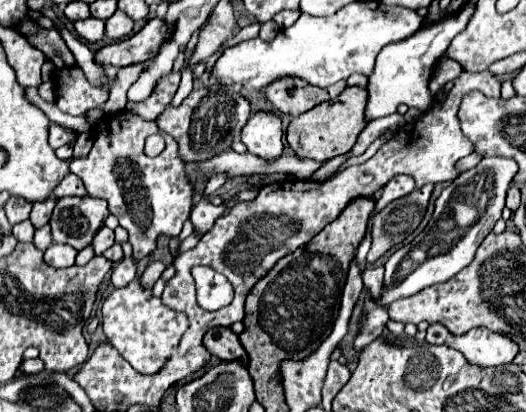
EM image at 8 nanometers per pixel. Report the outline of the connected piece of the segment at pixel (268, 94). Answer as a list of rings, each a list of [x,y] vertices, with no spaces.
[[[285,76],[265,86],[265,98],[279,110],[289,116],[299,116],[313,106],[335,100],[345,90],[345,84],[335,84],[329,88],[315,88],[311,84],[303,84],[301,78]]]

